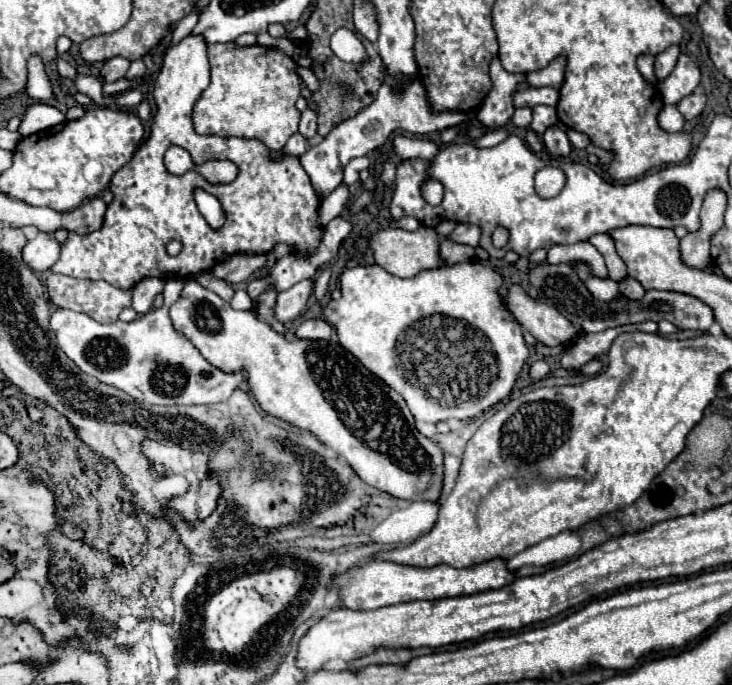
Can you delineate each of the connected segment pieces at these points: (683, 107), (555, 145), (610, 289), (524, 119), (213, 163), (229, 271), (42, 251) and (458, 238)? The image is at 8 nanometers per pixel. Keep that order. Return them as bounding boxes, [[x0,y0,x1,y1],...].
[[677,91,707,119],[543,125,571,157],[585,277,619,301],[511,109,531,127],[199,159,237,183],[213,253,267,285],[23,233,61,271],[447,223,481,247]]

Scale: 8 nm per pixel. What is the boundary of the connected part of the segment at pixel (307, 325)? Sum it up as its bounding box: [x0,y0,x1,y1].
[295,319,331,341]

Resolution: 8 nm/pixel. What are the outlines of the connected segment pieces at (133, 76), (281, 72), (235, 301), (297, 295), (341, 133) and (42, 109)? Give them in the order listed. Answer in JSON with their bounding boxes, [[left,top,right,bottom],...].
[[125,59,145,81],[193,43,301,149],[231,289,253,309],[273,281,311,323],[301,81,477,199],[19,103,65,137]]

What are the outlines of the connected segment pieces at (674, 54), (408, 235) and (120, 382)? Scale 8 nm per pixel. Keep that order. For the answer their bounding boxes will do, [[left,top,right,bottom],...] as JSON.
[[655,45,681,81],[369,227,441,277],[51,307,243,405]]

